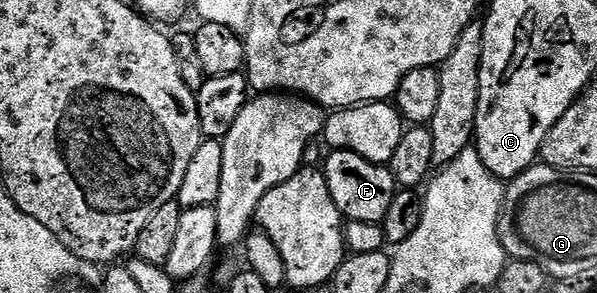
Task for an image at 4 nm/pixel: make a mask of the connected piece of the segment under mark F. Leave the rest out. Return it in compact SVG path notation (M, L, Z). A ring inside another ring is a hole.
M329 150L325 155L323 173L327 188L331 192L331 200L335 200L335 208L339 208L342 219L351 222L384 223L387 208L391 208L391 200L395 200L399 189L388 165L363 160L363 156L355 152Z

